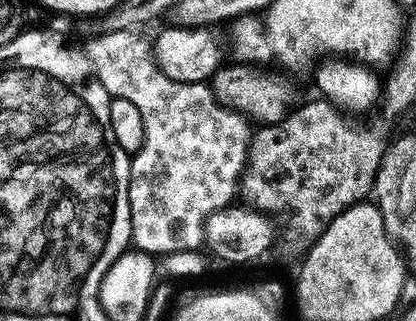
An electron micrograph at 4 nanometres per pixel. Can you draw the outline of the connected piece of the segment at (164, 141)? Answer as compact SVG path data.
M102 30L102 35L97 35L89 44L84 44L83 50L86 55L93 61L93 71L99 77L99 81L103 85L103 89L107 89L107 93L114 100L124 101L135 105L139 109L139 113L143 117L143 125L145 126L145 141L141 148L132 156L129 168L133 174L130 178L130 205L131 205L131 223L133 225L132 246L139 251L147 251L154 256L160 255L172 256L179 251L195 251L198 250L205 242L205 222L211 213L218 211L220 207L228 207L234 202L233 198L238 198L239 184L241 181L241 172L245 170L245 157L249 154L249 141L251 138L251 127L244 115L234 111L232 107L222 107L213 95L212 86L208 82L204 83L184 83L183 81L175 81L171 77L167 77L167 73L163 73L157 68L157 61L153 57L153 53L148 42L137 36L136 30L127 31L110 31Z

